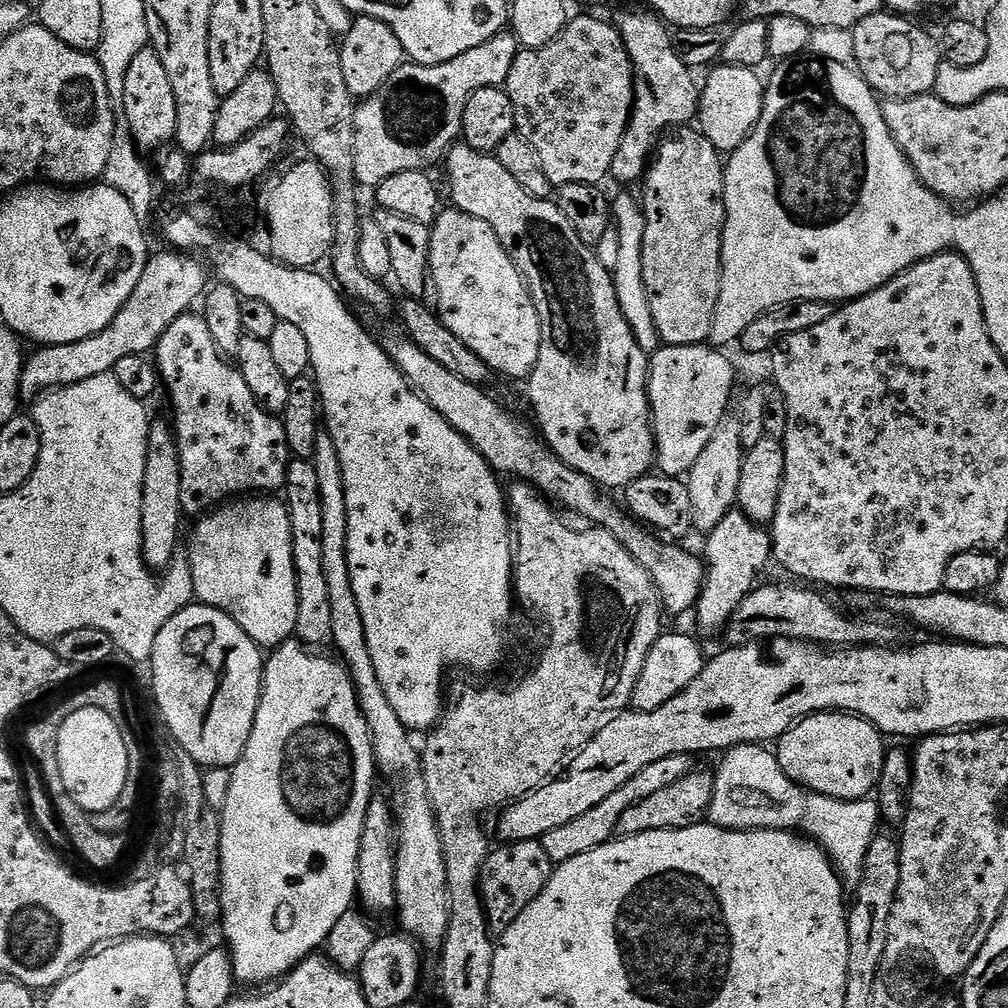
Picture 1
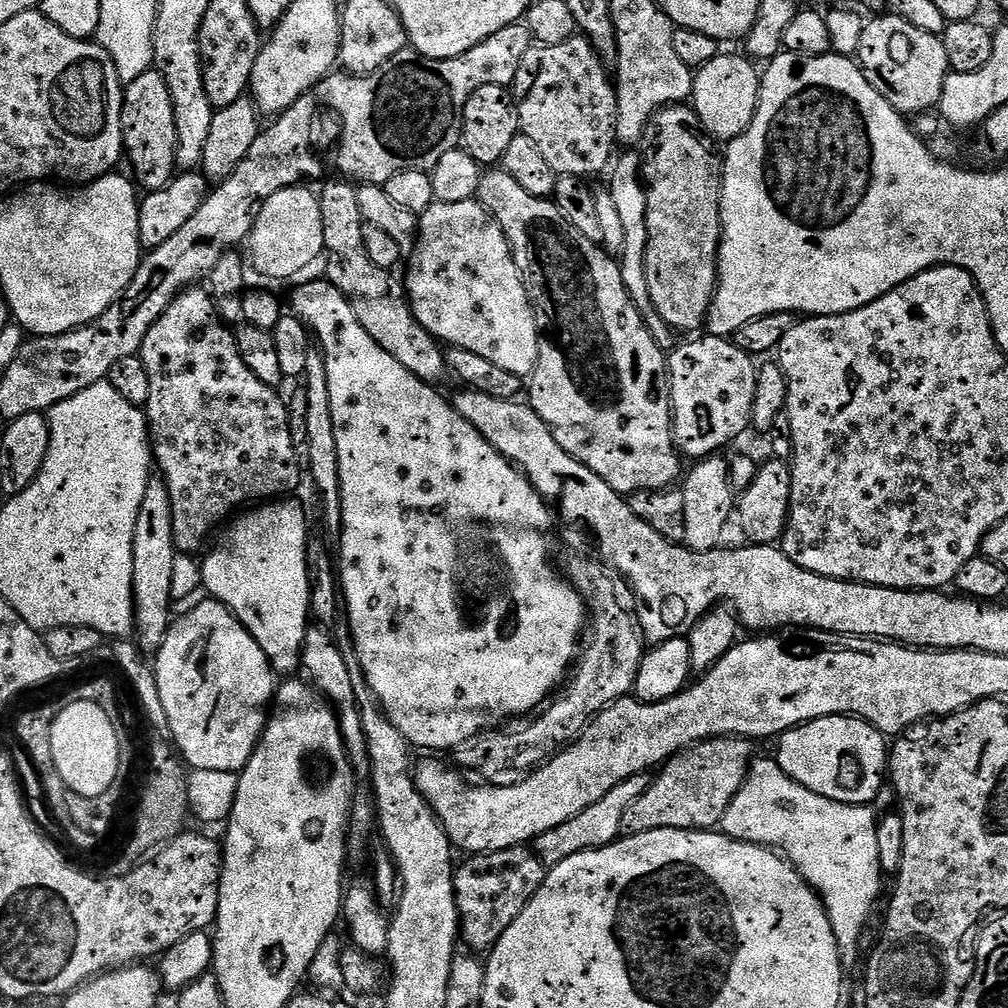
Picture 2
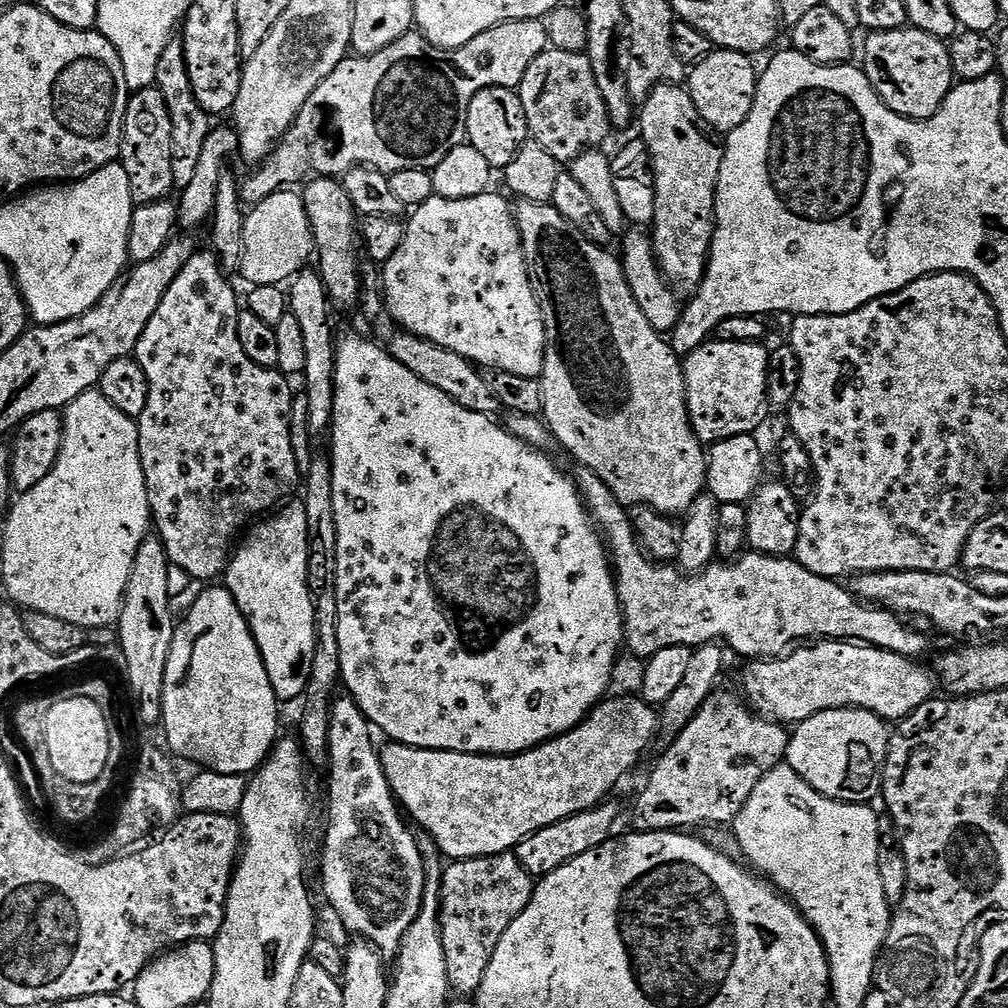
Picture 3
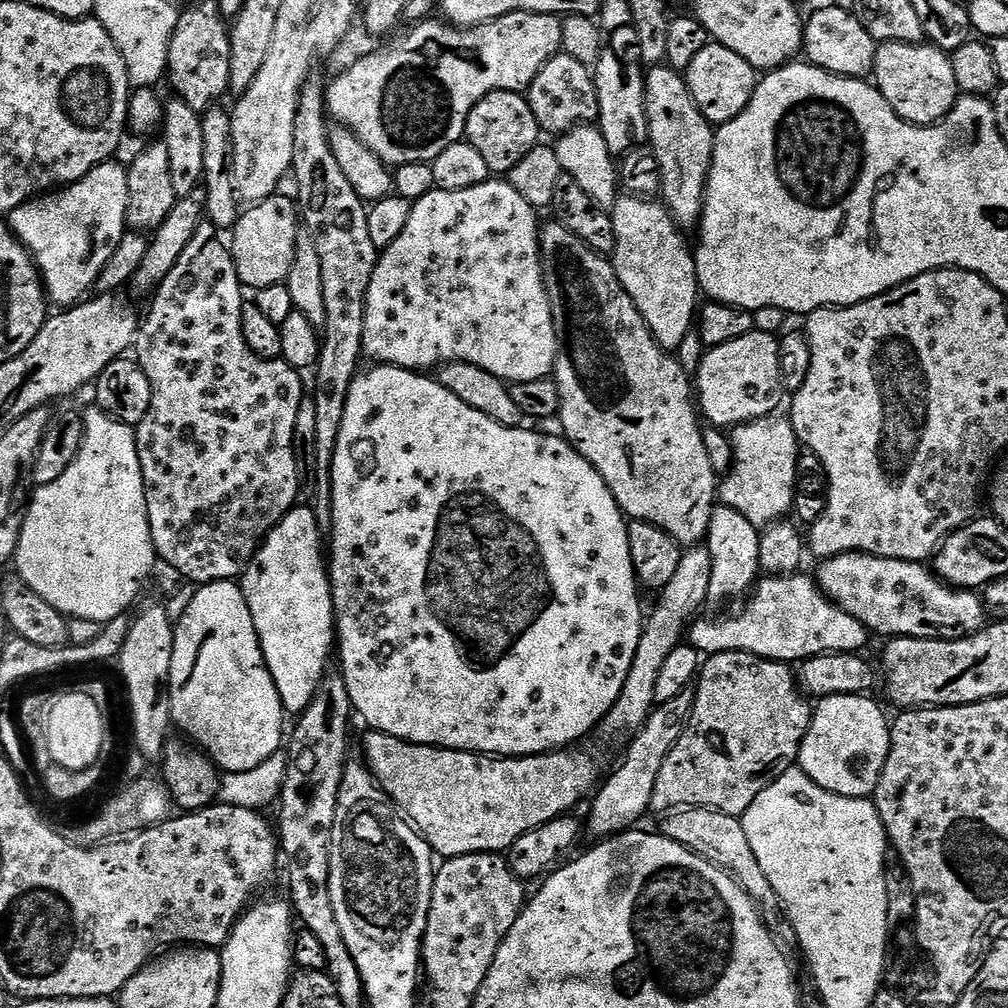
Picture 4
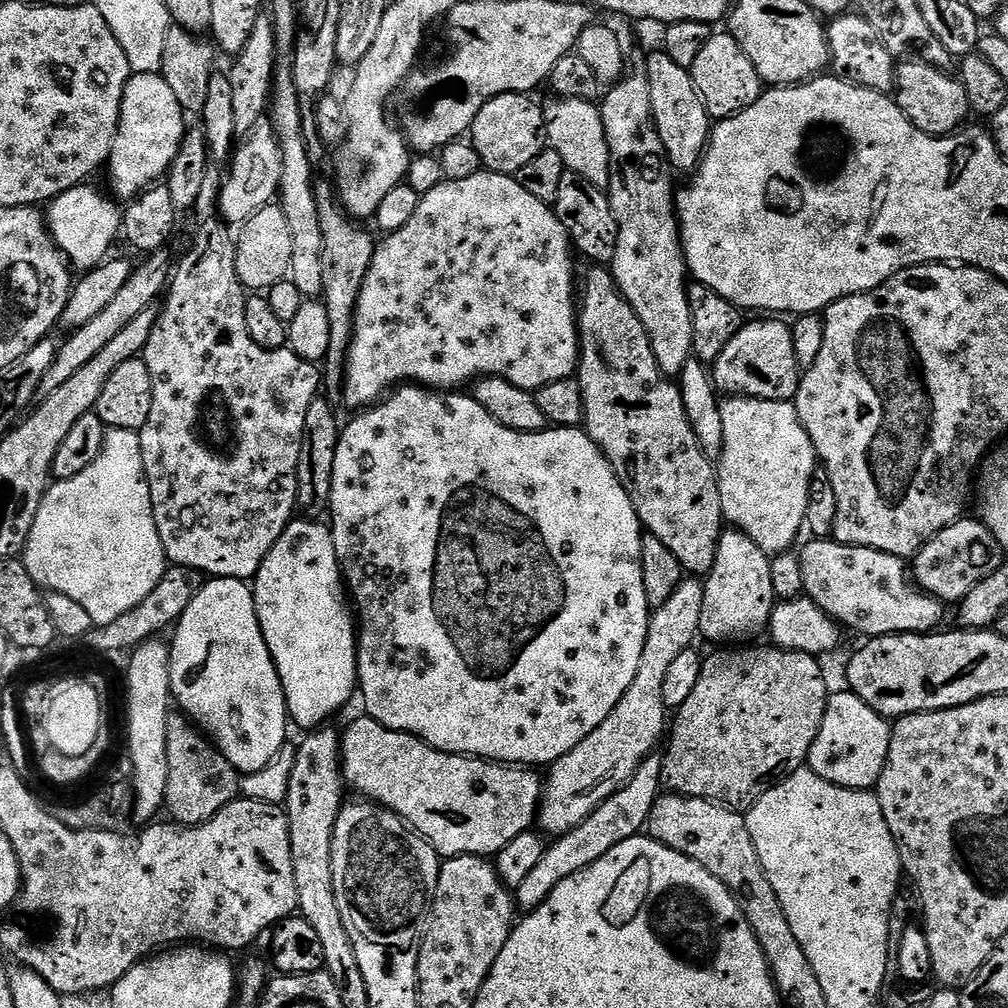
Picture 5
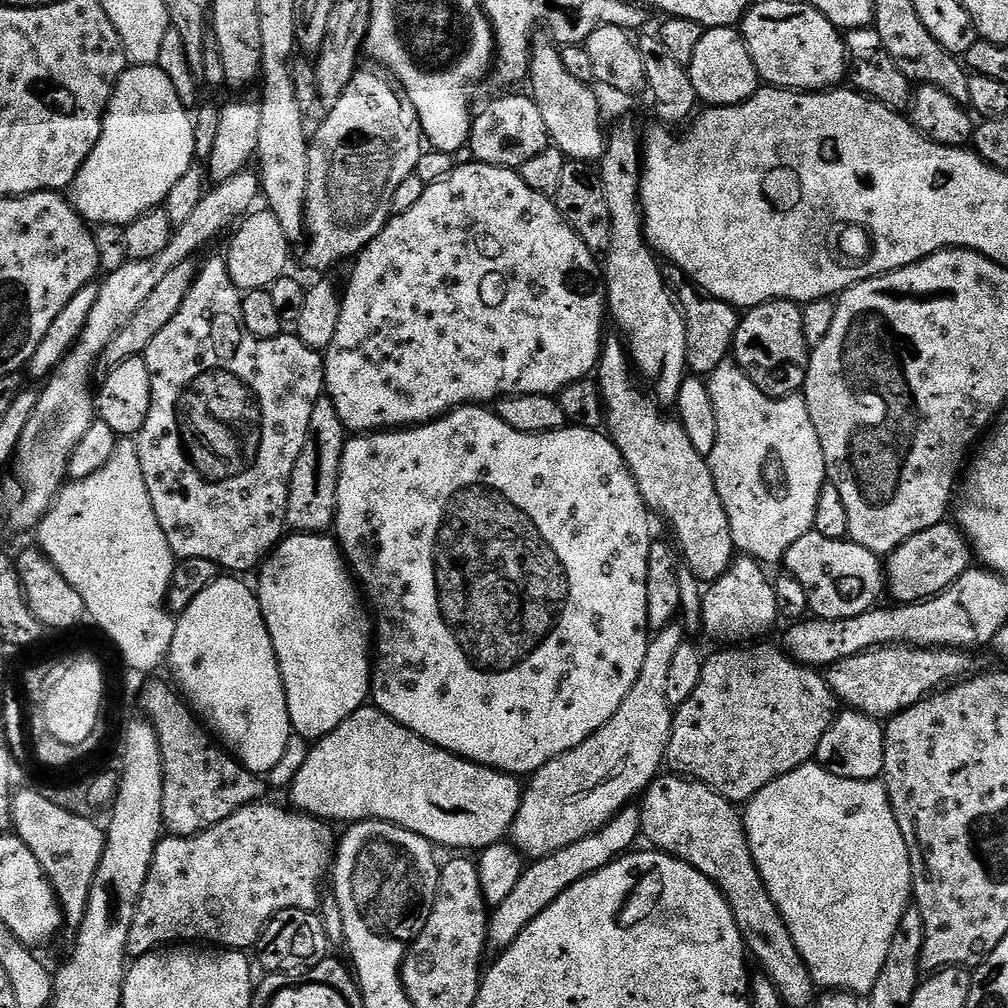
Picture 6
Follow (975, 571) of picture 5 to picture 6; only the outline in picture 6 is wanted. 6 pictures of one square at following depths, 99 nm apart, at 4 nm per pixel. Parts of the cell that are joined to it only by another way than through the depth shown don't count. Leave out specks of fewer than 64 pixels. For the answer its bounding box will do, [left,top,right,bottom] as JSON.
[886,522,974,605]

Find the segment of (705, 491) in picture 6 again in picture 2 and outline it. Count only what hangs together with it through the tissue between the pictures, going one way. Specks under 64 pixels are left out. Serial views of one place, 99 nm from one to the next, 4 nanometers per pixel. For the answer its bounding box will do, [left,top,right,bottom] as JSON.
[478,170,682,494]

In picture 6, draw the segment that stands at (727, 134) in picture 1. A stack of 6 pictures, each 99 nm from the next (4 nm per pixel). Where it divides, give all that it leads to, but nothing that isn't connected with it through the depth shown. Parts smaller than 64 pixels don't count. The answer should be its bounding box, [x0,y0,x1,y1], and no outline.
[686,28,762,108]

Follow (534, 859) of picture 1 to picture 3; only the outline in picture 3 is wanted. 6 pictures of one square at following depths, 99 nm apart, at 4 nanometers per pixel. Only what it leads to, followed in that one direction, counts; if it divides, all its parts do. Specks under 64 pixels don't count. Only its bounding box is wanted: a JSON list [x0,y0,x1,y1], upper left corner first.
[440,851,534,997]

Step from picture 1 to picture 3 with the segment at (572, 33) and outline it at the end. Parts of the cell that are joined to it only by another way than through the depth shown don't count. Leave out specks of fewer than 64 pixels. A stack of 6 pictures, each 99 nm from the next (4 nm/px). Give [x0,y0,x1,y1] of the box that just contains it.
[520,47,612,166]

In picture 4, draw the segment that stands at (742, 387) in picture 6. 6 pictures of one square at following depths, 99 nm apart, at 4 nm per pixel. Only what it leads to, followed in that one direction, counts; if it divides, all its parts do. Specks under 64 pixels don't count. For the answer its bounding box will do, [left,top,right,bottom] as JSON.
[719,414,802,530]

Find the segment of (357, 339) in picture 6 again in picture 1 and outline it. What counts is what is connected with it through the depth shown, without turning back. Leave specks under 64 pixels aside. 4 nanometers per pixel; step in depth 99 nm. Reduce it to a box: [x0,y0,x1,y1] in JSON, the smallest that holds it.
[430,207,540,381]

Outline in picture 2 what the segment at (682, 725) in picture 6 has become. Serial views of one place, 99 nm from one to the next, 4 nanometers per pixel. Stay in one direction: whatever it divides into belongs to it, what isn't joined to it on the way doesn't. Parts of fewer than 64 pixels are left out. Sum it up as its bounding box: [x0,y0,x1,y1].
[621,736,754,837]

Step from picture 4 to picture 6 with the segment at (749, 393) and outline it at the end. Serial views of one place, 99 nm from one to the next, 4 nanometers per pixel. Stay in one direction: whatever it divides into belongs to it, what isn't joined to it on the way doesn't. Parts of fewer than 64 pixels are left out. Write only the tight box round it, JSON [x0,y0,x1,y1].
[732,300,810,398]

